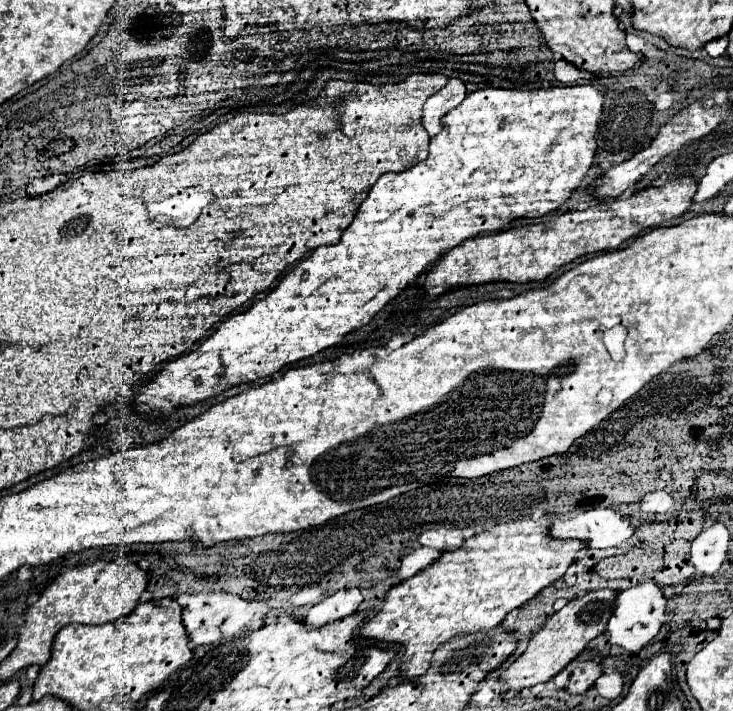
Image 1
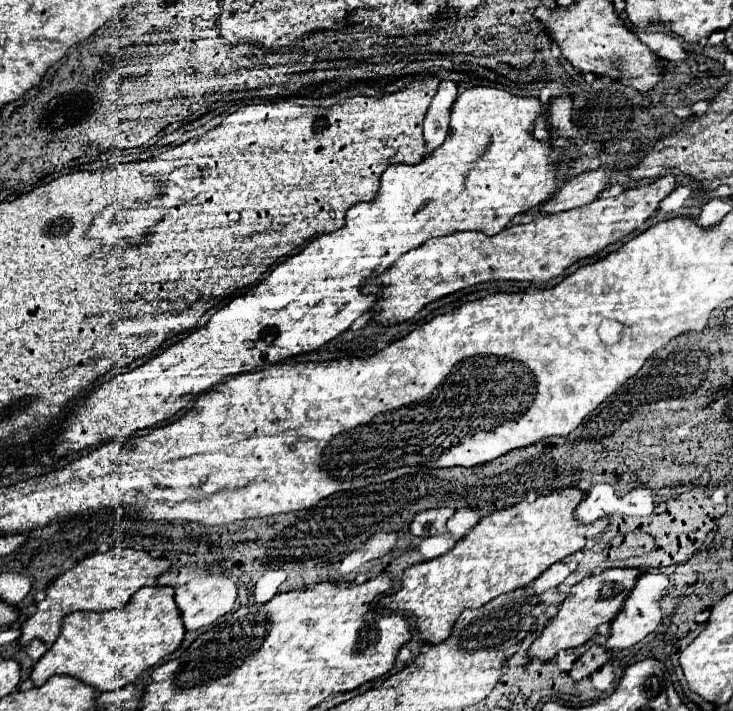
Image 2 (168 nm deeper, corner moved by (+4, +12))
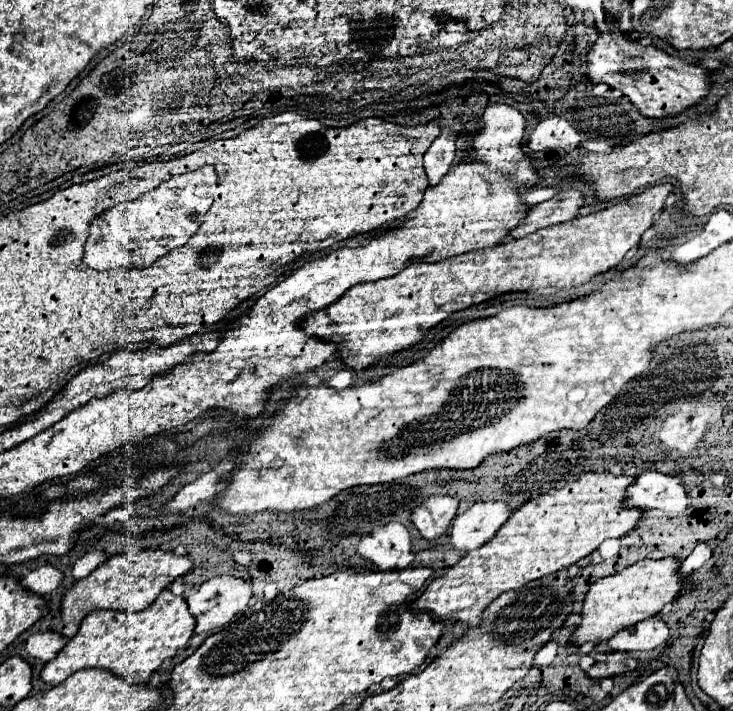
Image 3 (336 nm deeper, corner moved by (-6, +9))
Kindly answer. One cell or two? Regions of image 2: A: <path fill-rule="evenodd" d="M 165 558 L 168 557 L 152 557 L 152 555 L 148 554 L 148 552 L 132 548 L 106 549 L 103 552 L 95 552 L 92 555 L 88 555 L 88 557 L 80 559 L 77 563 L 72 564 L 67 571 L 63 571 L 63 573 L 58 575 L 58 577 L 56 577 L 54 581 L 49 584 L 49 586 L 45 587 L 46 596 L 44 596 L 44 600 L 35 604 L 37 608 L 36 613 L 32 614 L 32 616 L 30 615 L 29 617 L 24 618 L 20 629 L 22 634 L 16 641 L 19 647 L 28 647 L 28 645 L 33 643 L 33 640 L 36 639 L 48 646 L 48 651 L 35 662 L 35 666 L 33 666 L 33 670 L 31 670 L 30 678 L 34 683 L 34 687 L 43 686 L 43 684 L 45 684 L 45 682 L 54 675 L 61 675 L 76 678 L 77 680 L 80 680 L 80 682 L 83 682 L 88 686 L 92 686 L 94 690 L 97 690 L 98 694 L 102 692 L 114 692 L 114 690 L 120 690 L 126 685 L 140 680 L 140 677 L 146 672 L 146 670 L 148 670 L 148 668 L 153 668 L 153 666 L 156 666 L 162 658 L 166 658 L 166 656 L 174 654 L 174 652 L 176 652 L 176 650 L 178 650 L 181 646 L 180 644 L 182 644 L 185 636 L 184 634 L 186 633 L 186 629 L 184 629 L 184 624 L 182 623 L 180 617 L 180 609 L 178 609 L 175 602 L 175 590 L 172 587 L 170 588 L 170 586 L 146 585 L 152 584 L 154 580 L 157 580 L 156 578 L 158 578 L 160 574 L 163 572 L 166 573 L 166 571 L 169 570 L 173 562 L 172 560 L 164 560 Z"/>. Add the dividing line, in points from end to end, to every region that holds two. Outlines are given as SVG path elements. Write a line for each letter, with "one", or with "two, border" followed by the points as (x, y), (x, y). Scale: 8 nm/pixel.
A: two, border (146, 586), (142, 586), (119, 608), (71, 611), (61, 620), (59, 634), (48, 647)

